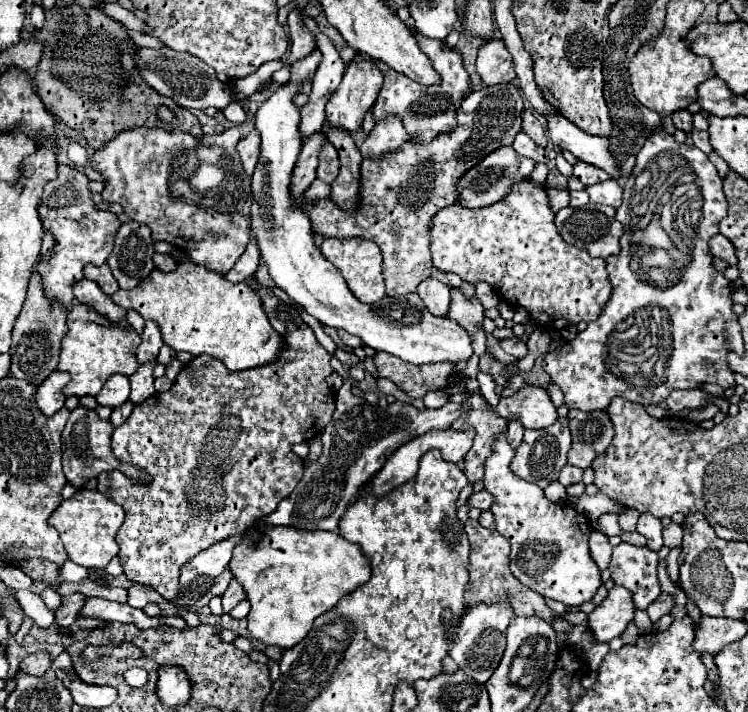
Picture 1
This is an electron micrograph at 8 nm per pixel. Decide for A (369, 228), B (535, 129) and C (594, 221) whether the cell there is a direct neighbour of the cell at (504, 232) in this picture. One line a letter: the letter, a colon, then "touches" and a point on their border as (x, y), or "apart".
A: touches (431, 230)
B: apart
C: touches (574, 245)

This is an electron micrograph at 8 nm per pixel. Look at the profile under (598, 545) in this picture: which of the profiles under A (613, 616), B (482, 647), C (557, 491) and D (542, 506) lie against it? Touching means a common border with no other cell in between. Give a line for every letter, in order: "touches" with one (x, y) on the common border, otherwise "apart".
A: apart
B: apart
C: apart
D: touches (590, 553)

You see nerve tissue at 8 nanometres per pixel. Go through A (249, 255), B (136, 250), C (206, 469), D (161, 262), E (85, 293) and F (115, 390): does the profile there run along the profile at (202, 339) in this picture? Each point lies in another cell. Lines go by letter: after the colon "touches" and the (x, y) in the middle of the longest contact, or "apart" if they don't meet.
A: touches (231, 280)
B: touches (139, 284)
C: touches (244, 369)
D: touches (168, 271)
E: touches (117, 304)
F: apart

